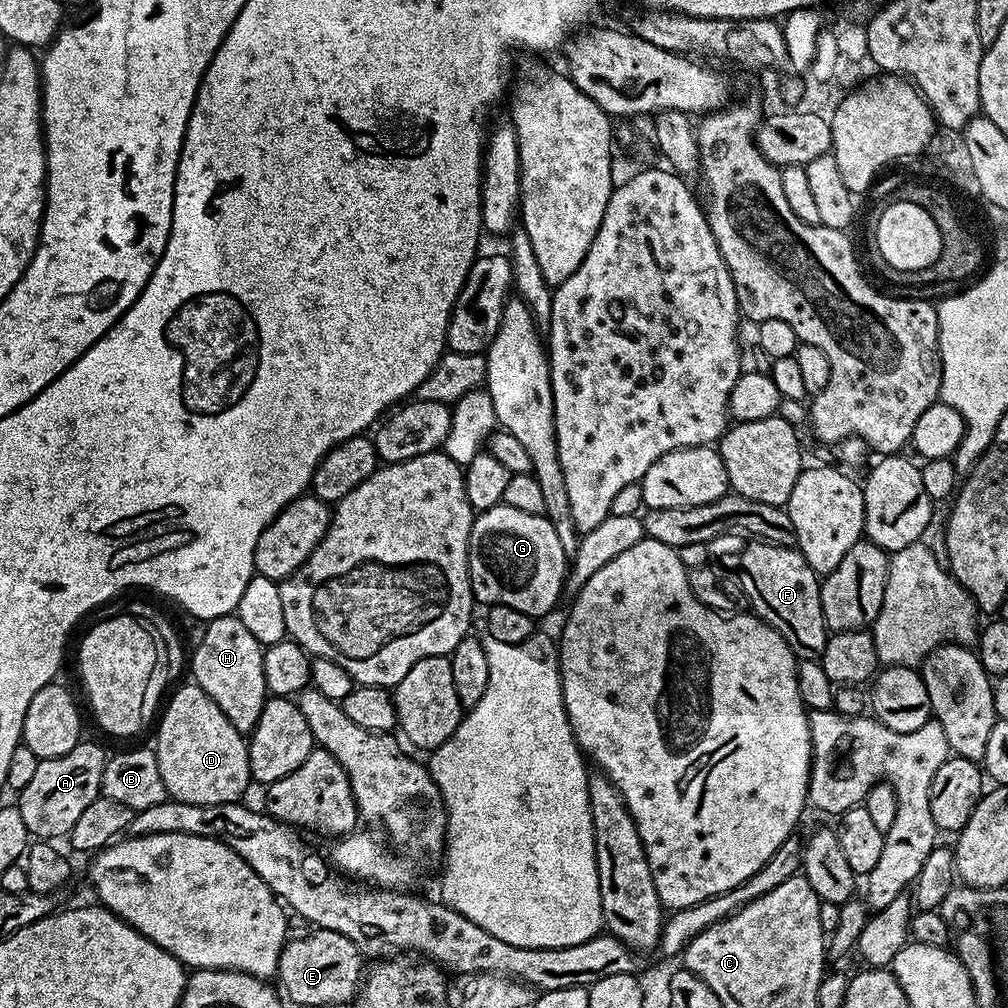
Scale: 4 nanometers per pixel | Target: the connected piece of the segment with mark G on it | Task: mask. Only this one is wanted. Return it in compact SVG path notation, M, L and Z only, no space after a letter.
M501 502L473 519L468 539L468 577L473 597L484 606L514 606L522 614L541 618L559 602L569 568L570 560L564 556L554 526L545 515L525 514Z

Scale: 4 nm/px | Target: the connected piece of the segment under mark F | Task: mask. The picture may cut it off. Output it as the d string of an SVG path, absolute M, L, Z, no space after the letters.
M722 534L708 545L708 558L724 572L738 578L748 599L748 608L782 638L800 658L819 658L830 635L820 597L821 577L795 547L783 548L746 536Z

